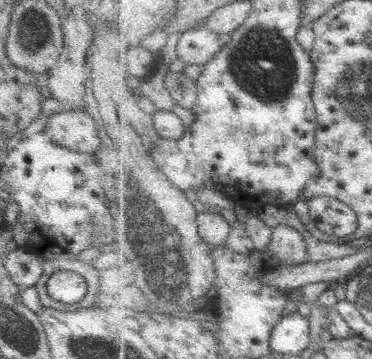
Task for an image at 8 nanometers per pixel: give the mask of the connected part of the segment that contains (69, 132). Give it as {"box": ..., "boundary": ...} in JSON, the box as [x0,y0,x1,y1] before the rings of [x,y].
{"box":[43,109,100,153],"boundary":[[[85,109],[79,113],[62,110],[48,117],[43,131],[50,136],[52,143],[68,147],[70,151],[93,153],[100,145],[94,121],[98,120],[94,120]]]}

